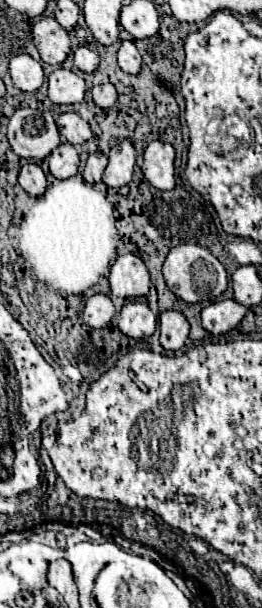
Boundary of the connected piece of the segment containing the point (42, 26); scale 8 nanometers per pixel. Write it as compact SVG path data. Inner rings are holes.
M41 18L33 24L33 44L45 64L59 66L71 52L69 34L55 18Z

